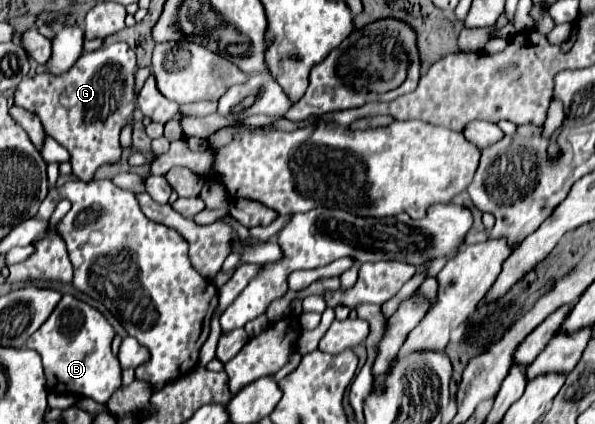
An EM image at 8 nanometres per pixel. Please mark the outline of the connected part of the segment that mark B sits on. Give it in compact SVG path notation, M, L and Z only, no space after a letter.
M66 294L48 316L48 320L28 338L28 348L42 356L48 390L58 394L76 394L96 402L108 402L122 386L122 368L112 354L114 328L92 306Z

